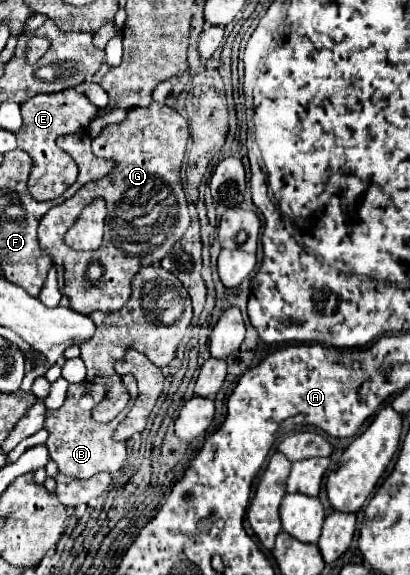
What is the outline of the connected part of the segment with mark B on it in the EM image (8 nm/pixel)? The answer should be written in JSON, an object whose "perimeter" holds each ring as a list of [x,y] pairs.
{"perimeter":[[[87,382],[69,384],[65,404],[59,410],[49,410],[47,418],[45,418],[45,428],[49,430],[49,438],[47,438],[49,456],[57,462],[59,470],[65,476],[72,478],[89,478],[89,476],[95,476],[97,472],[113,474],[127,458],[125,444],[115,442],[111,438],[113,430],[127,416],[127,412],[121,412],[115,420],[111,420],[107,424],[97,424],[91,416],[91,408],[95,408],[105,398],[107,388],[99,386],[99,384],[91,384],[91,394],[85,394],[83,392],[85,384]]]}

